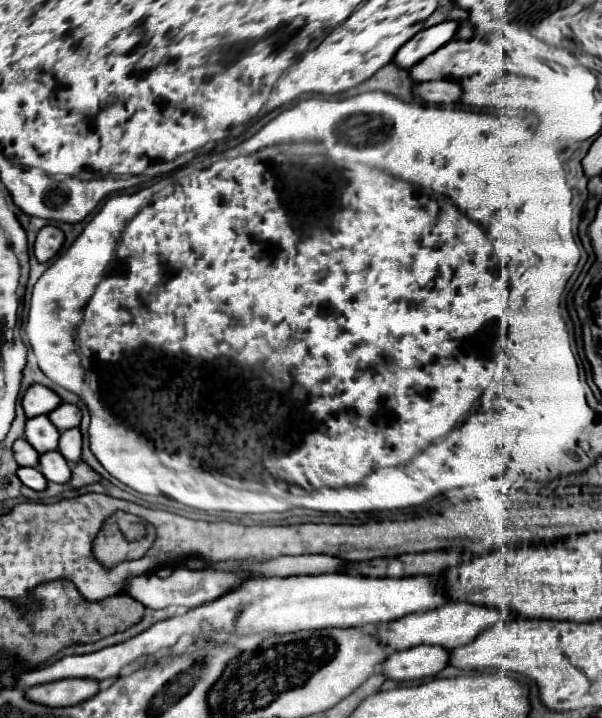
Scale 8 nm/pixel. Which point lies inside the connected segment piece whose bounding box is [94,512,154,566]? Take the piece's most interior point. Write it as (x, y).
(111, 547)

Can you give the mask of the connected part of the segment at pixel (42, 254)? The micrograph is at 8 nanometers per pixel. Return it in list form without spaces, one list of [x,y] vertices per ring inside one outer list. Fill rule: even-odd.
[[[44,226],[38,236],[36,236],[36,242],[34,242],[34,254],[40,262],[46,262],[50,260],[52,256],[58,254],[58,250],[62,248],[64,244],[64,232],[58,228],[58,226]]]

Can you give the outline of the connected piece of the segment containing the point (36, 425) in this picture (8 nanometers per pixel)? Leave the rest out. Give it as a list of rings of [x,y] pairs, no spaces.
[[[36,416],[26,422],[26,440],[36,448],[38,454],[52,452],[58,448],[60,432],[52,422],[48,422],[46,416]]]

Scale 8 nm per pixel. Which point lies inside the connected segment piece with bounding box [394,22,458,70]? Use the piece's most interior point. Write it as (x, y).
(429, 40)

